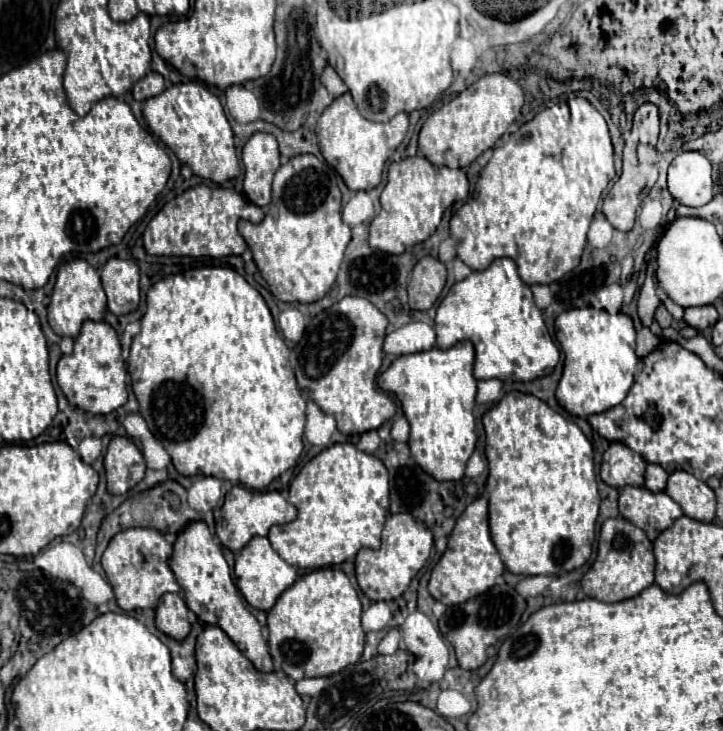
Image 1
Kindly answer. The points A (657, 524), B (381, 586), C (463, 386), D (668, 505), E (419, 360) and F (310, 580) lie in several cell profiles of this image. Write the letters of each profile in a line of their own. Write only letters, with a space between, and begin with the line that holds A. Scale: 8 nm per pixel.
A D
B
C E
F

